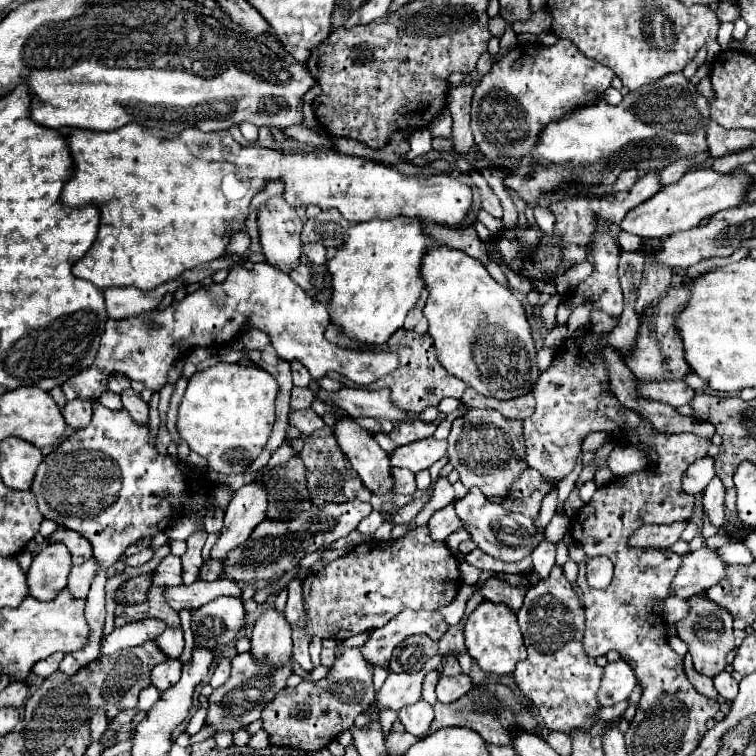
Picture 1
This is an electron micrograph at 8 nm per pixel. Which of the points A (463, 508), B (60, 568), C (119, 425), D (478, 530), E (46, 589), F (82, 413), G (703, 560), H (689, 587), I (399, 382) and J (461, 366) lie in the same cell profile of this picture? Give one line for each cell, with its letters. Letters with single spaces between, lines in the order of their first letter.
A D
B E
C
F
G H
I
J

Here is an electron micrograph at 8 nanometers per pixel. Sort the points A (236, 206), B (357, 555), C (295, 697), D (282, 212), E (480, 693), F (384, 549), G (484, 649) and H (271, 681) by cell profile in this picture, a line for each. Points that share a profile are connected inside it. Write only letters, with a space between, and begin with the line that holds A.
A
B F
C
D
E
G
H

